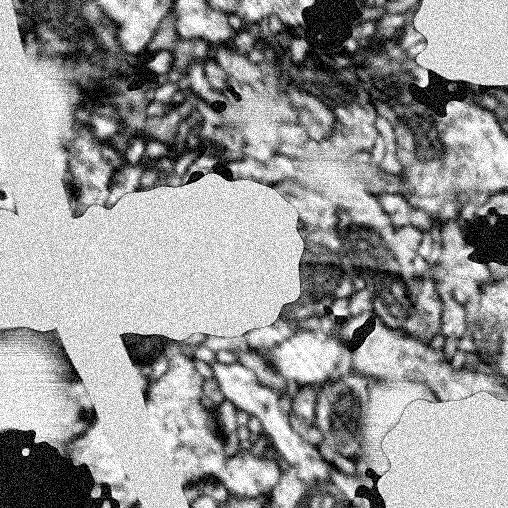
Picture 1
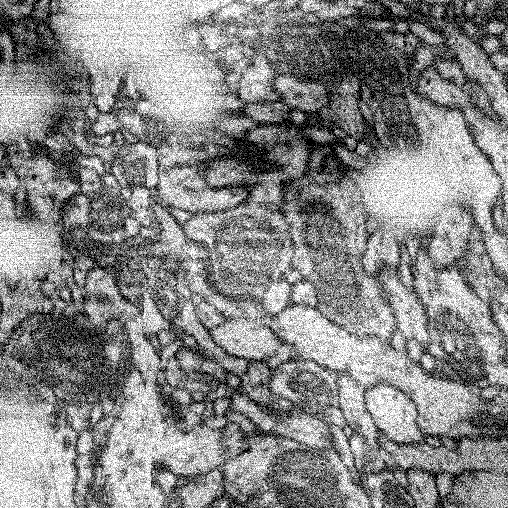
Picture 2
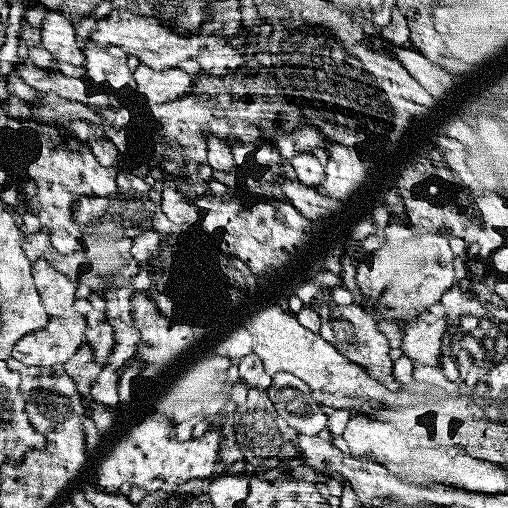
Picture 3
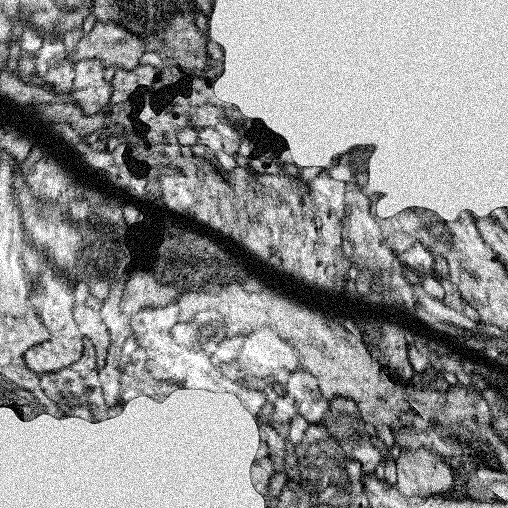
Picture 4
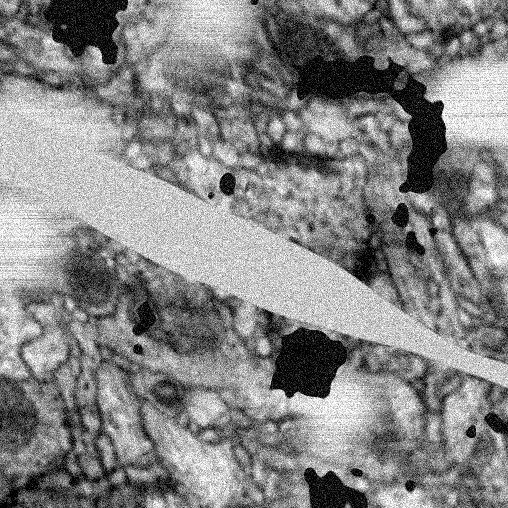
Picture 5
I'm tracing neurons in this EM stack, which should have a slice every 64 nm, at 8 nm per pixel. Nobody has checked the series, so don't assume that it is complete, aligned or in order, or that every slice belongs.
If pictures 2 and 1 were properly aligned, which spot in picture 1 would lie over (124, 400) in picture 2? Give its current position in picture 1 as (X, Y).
(163, 369)

